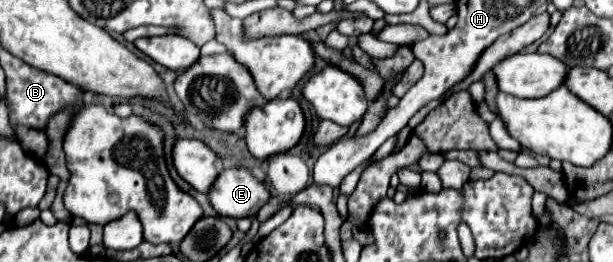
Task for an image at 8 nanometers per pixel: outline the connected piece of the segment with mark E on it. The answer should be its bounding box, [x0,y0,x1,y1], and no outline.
[208,167,270,219]

